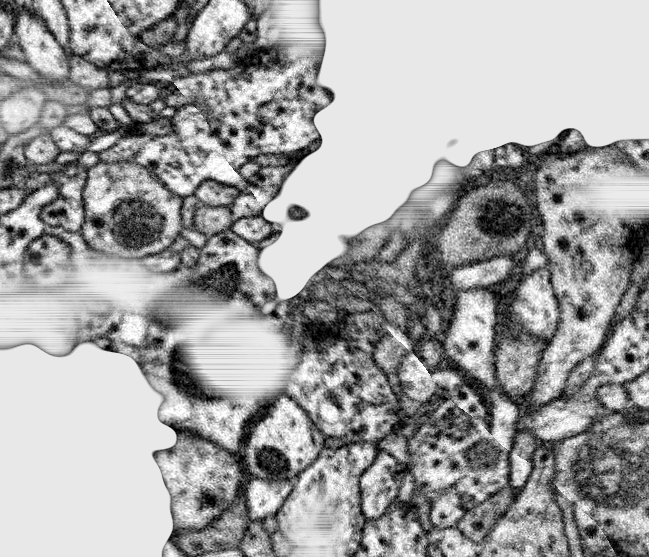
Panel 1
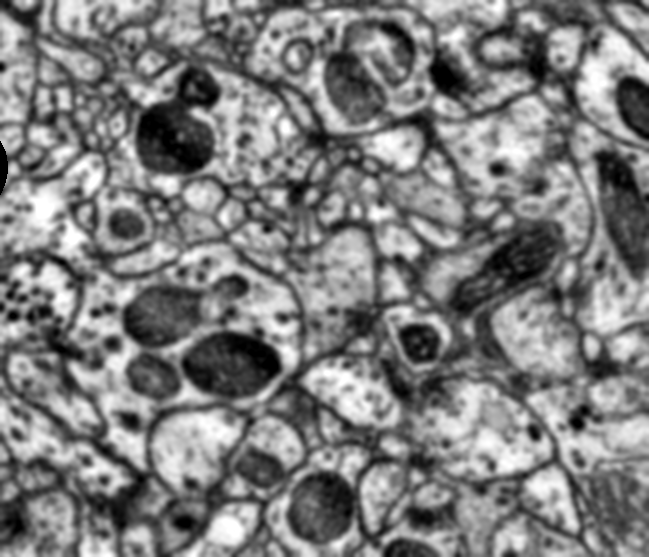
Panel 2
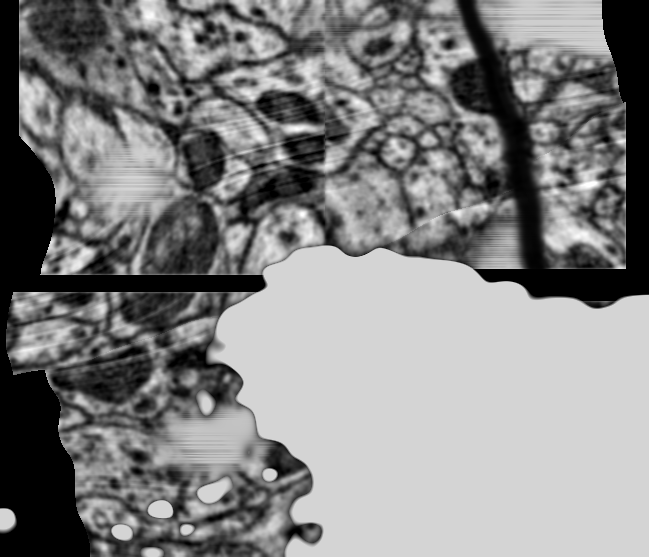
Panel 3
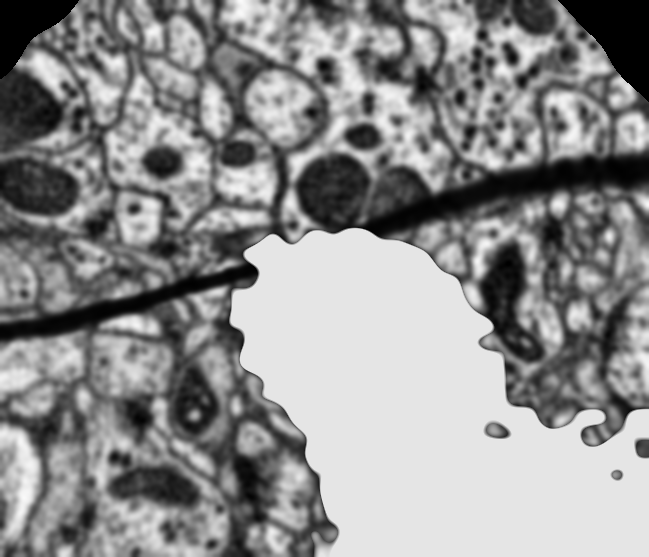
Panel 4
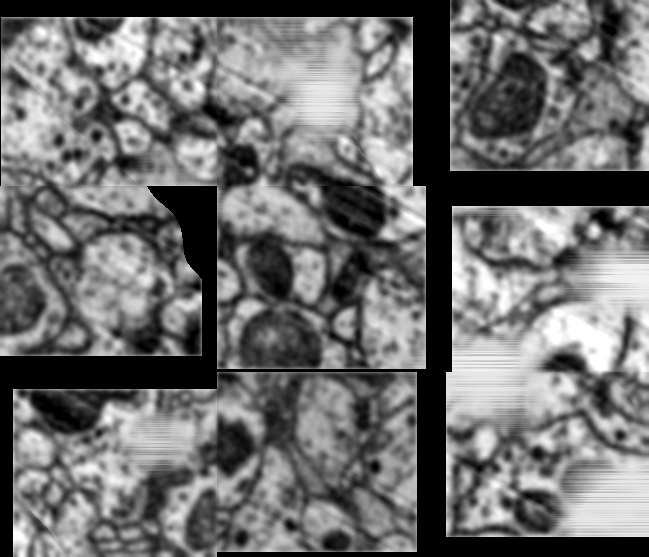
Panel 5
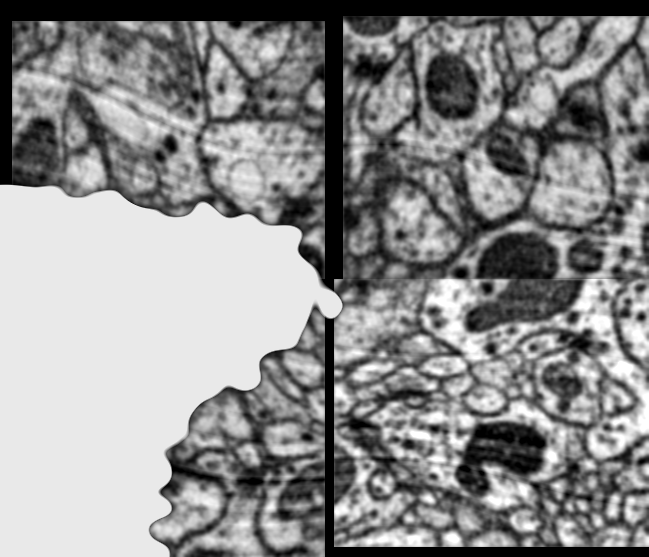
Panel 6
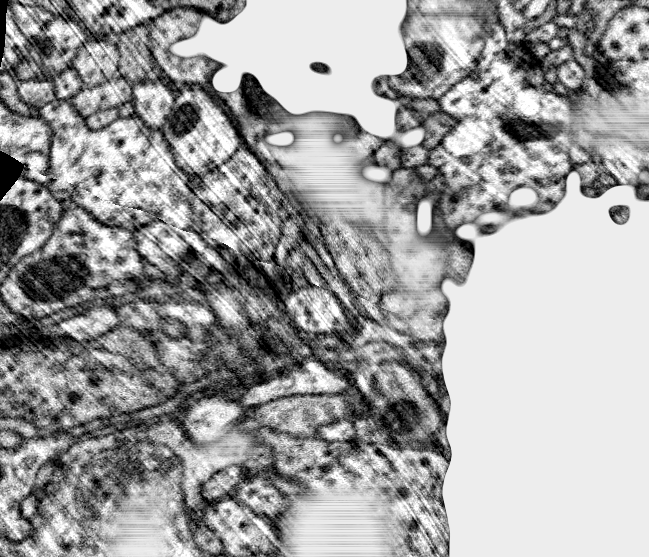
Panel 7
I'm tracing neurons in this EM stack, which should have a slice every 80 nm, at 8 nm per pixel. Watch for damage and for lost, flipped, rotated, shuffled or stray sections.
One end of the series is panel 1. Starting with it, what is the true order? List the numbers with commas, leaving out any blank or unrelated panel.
1, 7, 4, 6, 2, 5, 3

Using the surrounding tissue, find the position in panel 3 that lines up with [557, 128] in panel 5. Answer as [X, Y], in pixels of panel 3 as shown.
[139, 417]

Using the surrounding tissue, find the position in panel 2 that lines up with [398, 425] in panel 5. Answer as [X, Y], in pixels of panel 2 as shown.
[595, 260]

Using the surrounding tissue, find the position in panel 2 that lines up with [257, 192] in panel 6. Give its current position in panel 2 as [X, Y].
[483, 409]

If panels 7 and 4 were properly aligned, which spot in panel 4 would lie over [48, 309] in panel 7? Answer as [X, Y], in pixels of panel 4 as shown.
[9, 209]

